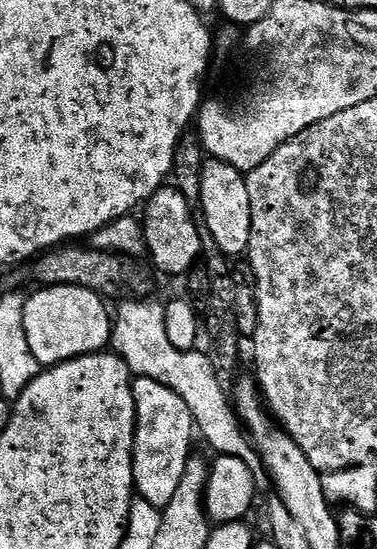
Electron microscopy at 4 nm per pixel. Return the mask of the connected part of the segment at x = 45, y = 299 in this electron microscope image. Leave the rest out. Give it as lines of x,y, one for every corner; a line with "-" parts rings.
77,285
39,288
25,300
23,311
23,326
31,354
42,367
51,367
86,354
103,352
112,336
112,315
105,304
101,294

